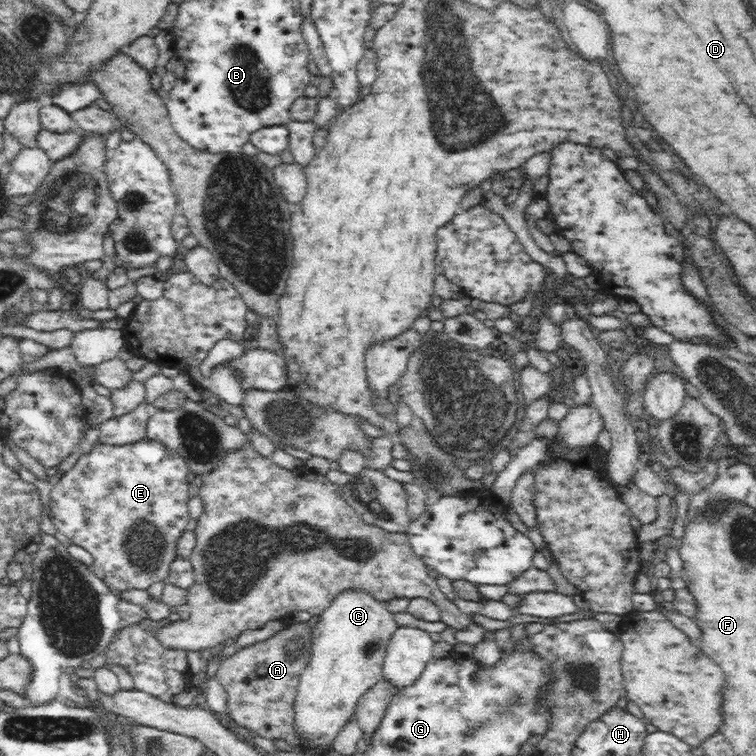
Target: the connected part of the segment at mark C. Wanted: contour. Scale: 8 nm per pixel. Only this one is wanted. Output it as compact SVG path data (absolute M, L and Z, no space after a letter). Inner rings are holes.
M364 588L342 589L329 602L329 605L317 615L318 622L312 630L312 658L300 676L296 694L296 717L300 735L304 737L303 752L316 754L332 749L332 742L340 729L352 720L357 700L383 680L382 667L386 649L392 634L401 625L396 622L396 613L388 609L386 602Z

